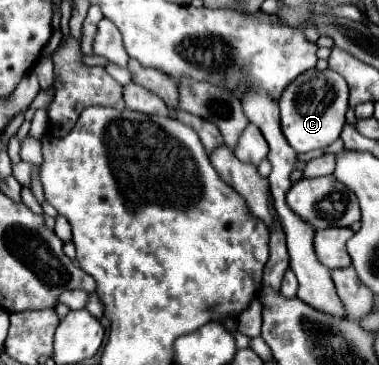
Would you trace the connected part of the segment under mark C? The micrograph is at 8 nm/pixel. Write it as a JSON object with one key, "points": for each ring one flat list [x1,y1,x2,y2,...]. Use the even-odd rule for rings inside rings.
{"points":[[317,69,305,71,283,91,283,95,279,99,283,135,287,137,289,145,297,153,325,149,339,137,339,133,345,125,347,107,349,107,349,87,339,73,335,73,331,69,325,69,323,73,319,73],[303,83,307,83,311,87,311,93,309,91,301,93]]}

